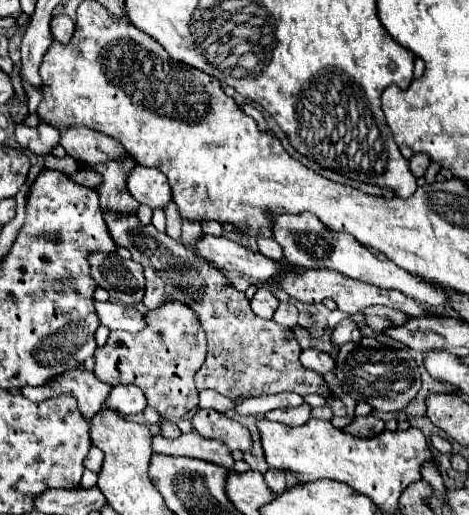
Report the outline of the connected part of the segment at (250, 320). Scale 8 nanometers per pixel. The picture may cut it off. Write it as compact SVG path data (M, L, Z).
M104 214L104 218L114 242L128 248L132 260L144 266L146 308L156 310L162 304L176 300L192 308L202 322L208 340L208 358L194 378L198 390L210 388L230 400L278 392L296 392L300 396L316 392L324 398L334 398L324 378L300 364L298 358L302 348L294 330L258 318L252 312L246 294L232 288L220 270L202 262L202 258L190 252L180 240L172 240L166 232L158 232L152 224L142 226L136 216L120 220L114 218L114 214Z

